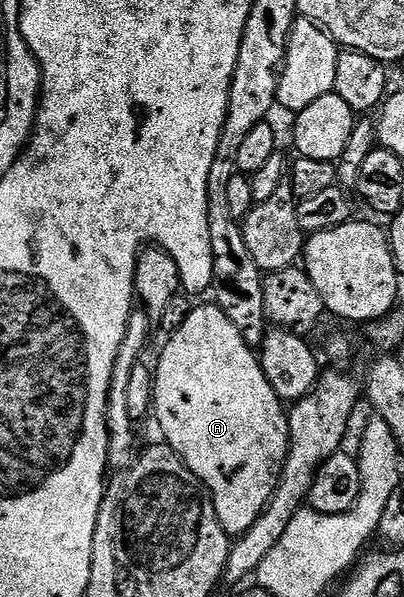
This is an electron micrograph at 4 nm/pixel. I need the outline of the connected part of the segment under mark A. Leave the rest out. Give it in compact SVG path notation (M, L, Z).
M207 301L204 307L192 306L189 317L185 317L185 325L170 332L168 339L171 340L164 345L159 364L153 367L153 419L159 422L167 438L164 439L166 446L182 457L187 468L207 488L225 533L228 537L238 537L261 517L283 472L289 449L288 412L284 400L273 393L273 385L269 385L265 377L258 354L214 302Z

